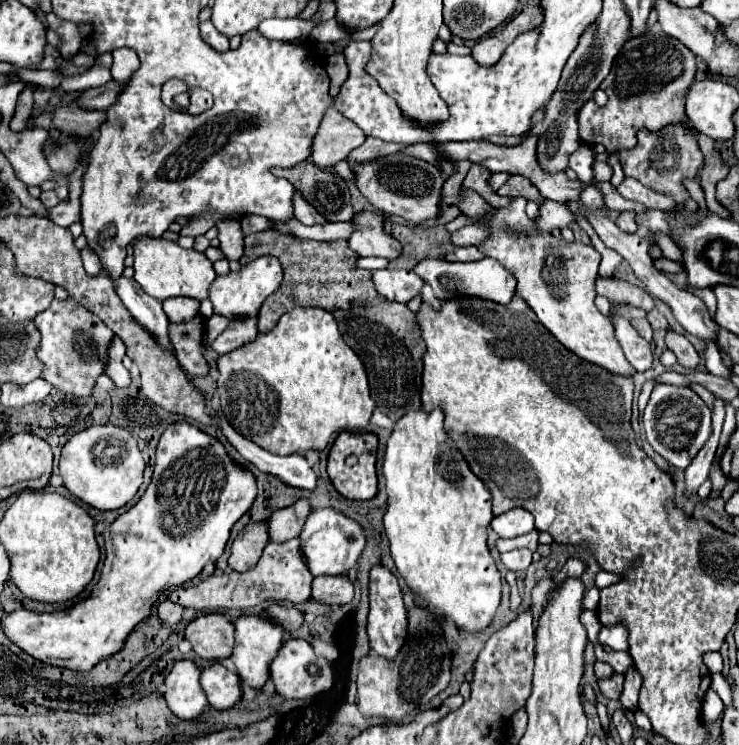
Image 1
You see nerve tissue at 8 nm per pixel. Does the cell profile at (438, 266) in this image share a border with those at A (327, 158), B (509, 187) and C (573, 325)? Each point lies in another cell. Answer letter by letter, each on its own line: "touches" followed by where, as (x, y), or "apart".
A: apart
B: apart
C: touches (505, 268)

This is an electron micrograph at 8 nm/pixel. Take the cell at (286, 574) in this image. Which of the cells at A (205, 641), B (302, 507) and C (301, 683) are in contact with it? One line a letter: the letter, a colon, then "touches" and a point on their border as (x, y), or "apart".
A: touches (211, 612)
B: touches (285, 541)
C: apart

